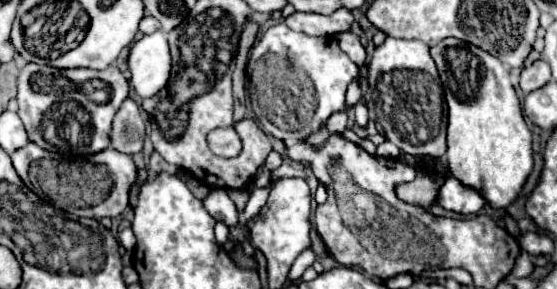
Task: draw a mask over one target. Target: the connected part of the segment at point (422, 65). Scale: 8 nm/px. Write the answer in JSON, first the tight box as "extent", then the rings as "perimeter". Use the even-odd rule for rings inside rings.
{"extent":[369,38,447,158],"perimeter":[[[391,38],[375,48],[369,60],[369,90],[375,98],[375,124],[401,154],[443,158],[447,152],[447,126],[443,112],[443,86],[429,56],[429,46],[419,40]]]}

